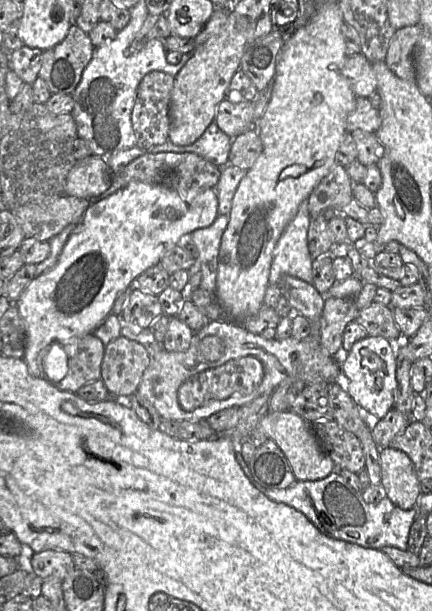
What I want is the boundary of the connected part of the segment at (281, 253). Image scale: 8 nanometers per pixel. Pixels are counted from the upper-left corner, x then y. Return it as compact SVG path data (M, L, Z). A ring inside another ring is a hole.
M304 200L279 238L269 274L269 285L277 285L283 275L297 277L312 284L312 262L307 246L311 218Z

